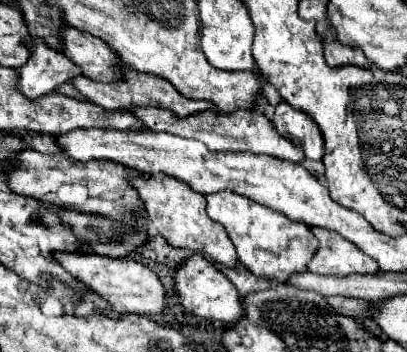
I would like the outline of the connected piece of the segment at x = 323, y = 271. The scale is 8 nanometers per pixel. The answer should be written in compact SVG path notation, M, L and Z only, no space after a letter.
M311 227L313 235L319 241L319 249L309 261L309 271L319 275L349 275L349 273L377 273L377 263L371 257L365 257L361 249L353 247L339 233Z

